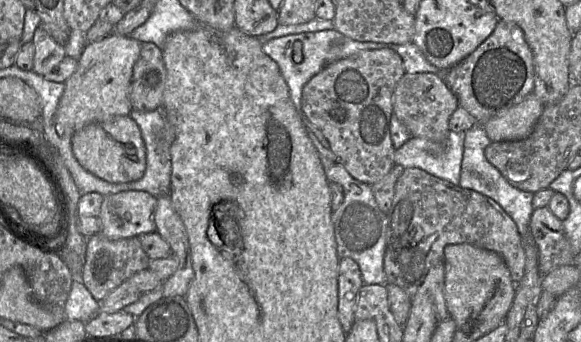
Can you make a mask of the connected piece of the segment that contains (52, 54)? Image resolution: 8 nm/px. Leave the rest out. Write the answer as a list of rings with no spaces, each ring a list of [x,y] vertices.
[[[42,24],[36,29],[31,42],[35,46],[32,71],[41,76],[49,73],[66,56],[65,46],[57,43]]]

